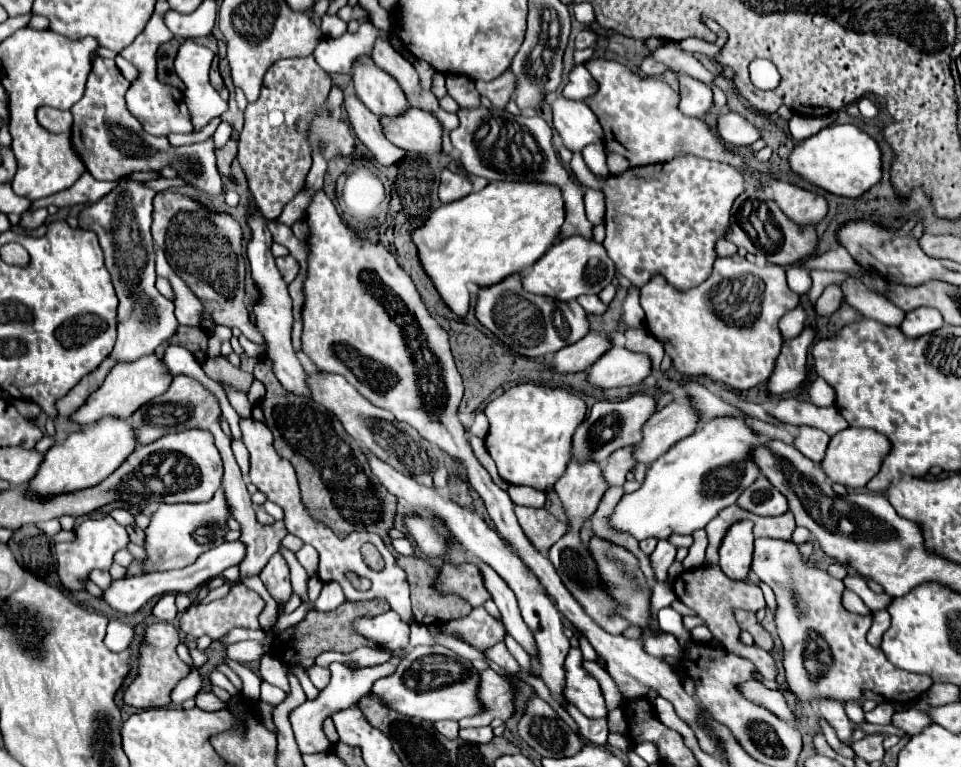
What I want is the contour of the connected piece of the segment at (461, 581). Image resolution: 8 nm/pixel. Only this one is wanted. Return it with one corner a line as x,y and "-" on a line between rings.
471,563
461,566
443,564
438,590
462,594
462,598
466,598
474,608
484,606
484,602
490,600
490,592
484,586
484,578
477,566

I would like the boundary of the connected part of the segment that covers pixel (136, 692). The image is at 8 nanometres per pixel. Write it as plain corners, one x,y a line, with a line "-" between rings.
157,622
146,627
138,656
138,676
124,692
126,704
136,706
136,708
170,706
170,692
190,672
190,668
176,654
178,644
180,644
179,631
173,625
167,622

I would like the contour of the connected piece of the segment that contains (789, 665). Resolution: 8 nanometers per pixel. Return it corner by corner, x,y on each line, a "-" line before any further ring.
758,538
754,542
754,560
752,570
758,574
762,582
766,582
774,594
776,594
776,632
784,646
784,670
786,670
786,682
790,692
796,696
796,704
814,704
822,698
832,698
842,704
846,702
860,702
862,692
870,690
886,700
894,700
900,704
916,702
924,692
934,684
932,678
926,674
912,674
906,670
896,668
888,662
888,658
882,654
880,648
874,648
866,642
866,632
872,626
872,616
858,616
850,614
842,606
842,592
844,582
838,578
832,578
826,570
818,566
806,566
806,560
802,558
798,544
792,540
776,540
776,538

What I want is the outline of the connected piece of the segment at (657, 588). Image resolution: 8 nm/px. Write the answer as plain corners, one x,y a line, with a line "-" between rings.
668,576
668,580
666,582
657,582
652,588
650,598
650,628
654,632
661,632
657,621
658,610
664,606
670,606
676,599
676,595
672,589
673,582
674,578

